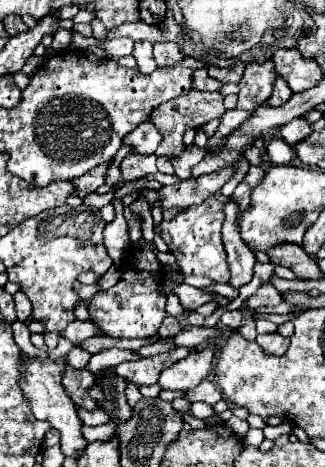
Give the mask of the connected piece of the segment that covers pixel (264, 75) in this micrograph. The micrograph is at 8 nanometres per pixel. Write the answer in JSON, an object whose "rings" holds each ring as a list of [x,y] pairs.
{"rings":[[[265,59],[263,63],[259,63],[259,61],[247,63],[243,79],[239,83],[241,91],[239,91],[239,99],[237,99],[237,109],[251,111],[269,99],[273,79],[275,79],[273,71],[275,69],[273,69],[271,59]]]}

